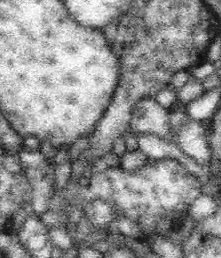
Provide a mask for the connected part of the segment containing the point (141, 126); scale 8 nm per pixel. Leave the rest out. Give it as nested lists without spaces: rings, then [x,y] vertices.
[[[145,97],[145,98],[142,98],[141,100],[136,101],[131,106],[129,126],[135,132],[138,131],[139,133],[142,133],[142,134],[151,134],[163,142],[167,142],[167,143],[177,143],[178,142],[179,148],[184,151],[184,149],[182,149],[182,147],[180,147],[180,141],[178,141],[178,135],[175,132],[175,125],[172,124],[172,119],[173,119],[173,116],[171,114],[170,108],[163,107],[160,104],[158,104],[155,101],[154,97]]]

